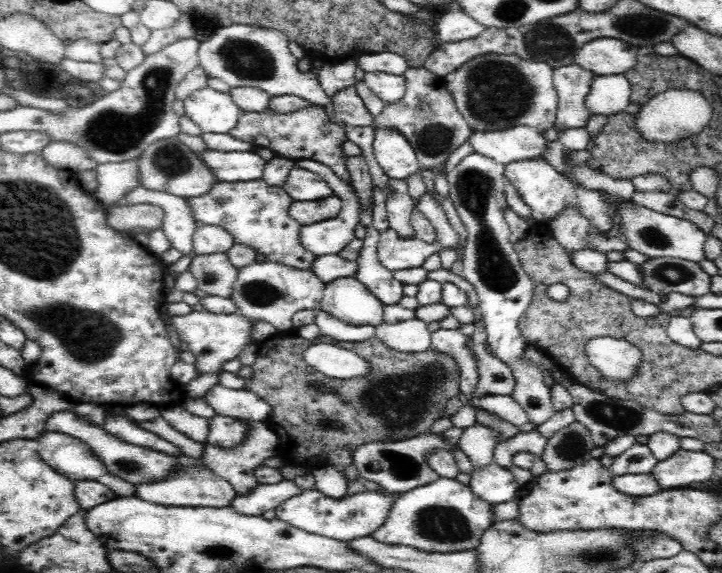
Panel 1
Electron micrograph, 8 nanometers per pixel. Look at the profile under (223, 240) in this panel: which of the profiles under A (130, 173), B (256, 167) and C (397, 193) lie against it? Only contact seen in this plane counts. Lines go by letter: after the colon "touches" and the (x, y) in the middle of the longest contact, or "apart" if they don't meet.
A: apart
B: apart
C: apart

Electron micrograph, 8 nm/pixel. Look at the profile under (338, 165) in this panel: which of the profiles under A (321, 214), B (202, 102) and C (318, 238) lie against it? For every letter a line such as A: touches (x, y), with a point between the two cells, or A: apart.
A: apart
B: touches (235, 125)
C: touches (327, 166)

